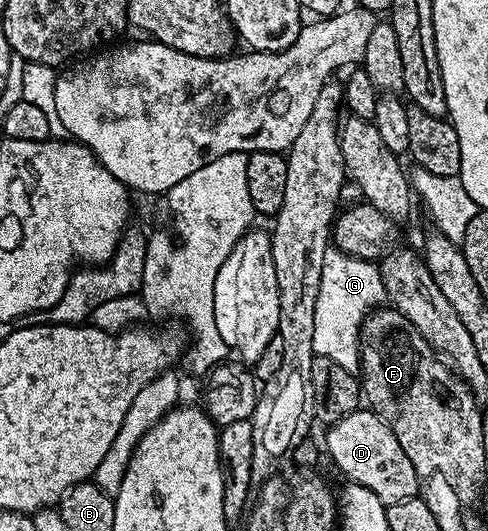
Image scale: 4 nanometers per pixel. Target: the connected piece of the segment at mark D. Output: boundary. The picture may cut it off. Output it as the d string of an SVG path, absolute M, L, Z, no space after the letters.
M360 407L355 413L344 415L344 419L329 426L325 432L325 456L334 460L335 467L347 477L347 482L368 488L385 506L419 496L416 467L412 467L412 459L404 455L404 447L400 447L396 435L392 435L390 428L369 408Z

